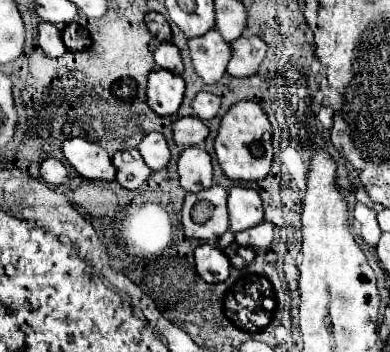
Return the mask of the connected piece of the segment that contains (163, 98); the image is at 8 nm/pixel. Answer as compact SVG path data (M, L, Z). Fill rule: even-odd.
M151 71L147 81L147 105L157 115L173 115L185 93L185 81L171 71Z

